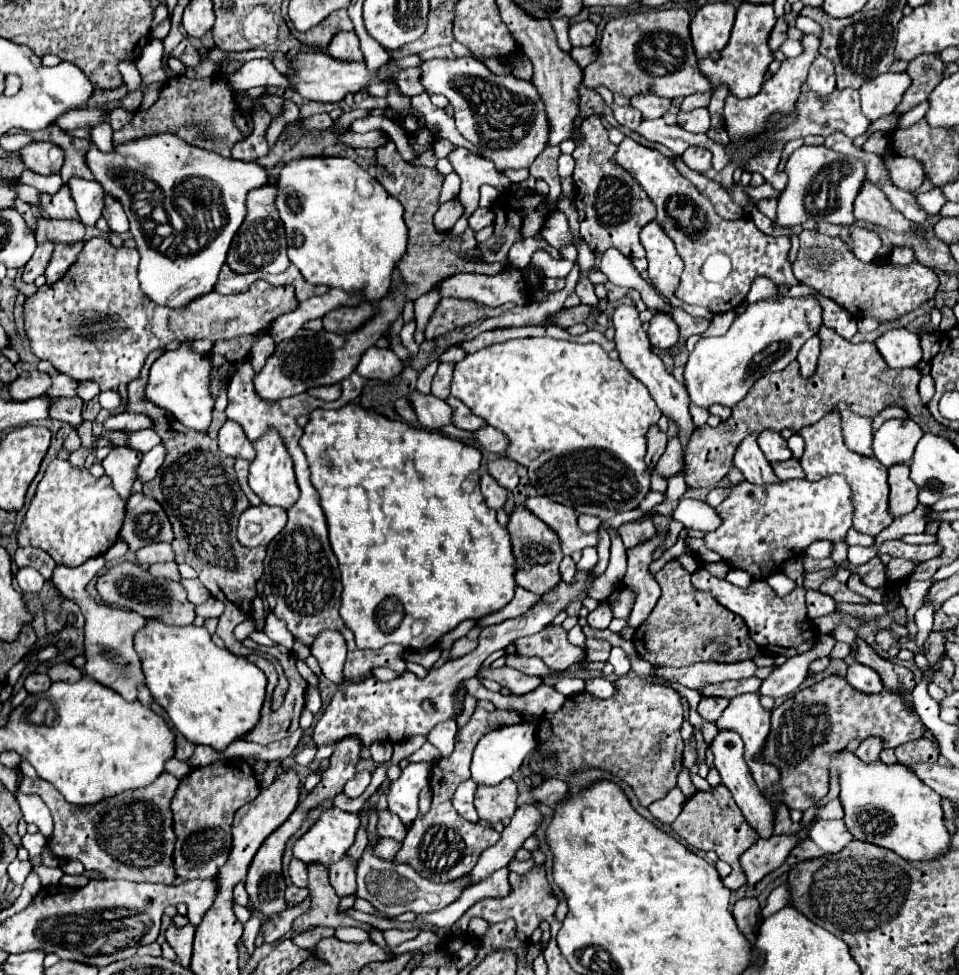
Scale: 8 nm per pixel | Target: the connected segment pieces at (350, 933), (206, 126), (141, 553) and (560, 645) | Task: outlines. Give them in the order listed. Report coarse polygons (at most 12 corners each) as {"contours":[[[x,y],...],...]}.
{"contours":[[[340,927],[334,937],[340,941],[368,941],[368,933],[358,927]],[[222,75],[164,83],[114,143],[174,133],[230,157],[244,139]],[[154,543],[136,551],[140,565],[174,561],[170,543]],[[562,627],[516,641],[518,655],[540,657],[552,671],[586,658]]]}

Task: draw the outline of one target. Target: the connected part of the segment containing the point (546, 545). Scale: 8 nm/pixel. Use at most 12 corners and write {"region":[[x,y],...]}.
{"region":[[522,503],[508,533],[520,587],[544,595],[560,583],[558,535]]}

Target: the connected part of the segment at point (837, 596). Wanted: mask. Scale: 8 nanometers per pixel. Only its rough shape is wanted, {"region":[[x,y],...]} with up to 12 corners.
{"region":[[835,577],[827,579],[819,590],[835,601],[868,604],[870,601],[852,592]]}

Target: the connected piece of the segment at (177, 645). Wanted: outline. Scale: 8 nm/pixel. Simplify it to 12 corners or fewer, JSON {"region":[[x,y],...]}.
{"region":[[148,621],[146,687],[194,745],[260,721],[266,675],[204,627]]}

